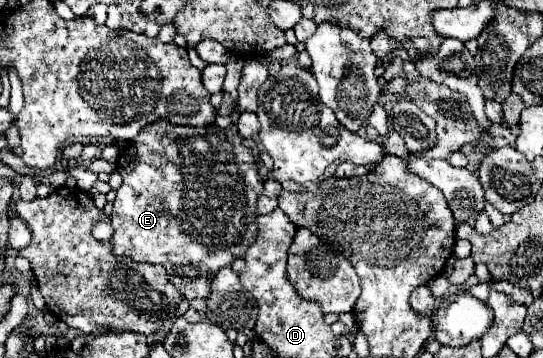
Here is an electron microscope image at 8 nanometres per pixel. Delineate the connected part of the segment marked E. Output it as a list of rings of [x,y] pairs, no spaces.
[[[158,120],[142,128],[121,153],[116,166],[122,176],[122,186],[116,190],[114,210],[110,214],[114,236],[114,254],[128,256],[134,262],[162,264],[168,280],[186,298],[208,298],[208,282],[216,270],[230,266],[234,258],[242,258],[244,250],[256,238],[256,198],[262,190],[252,152],[242,144],[236,126],[226,130],[218,126],[192,128],[172,126],[168,120]]]

